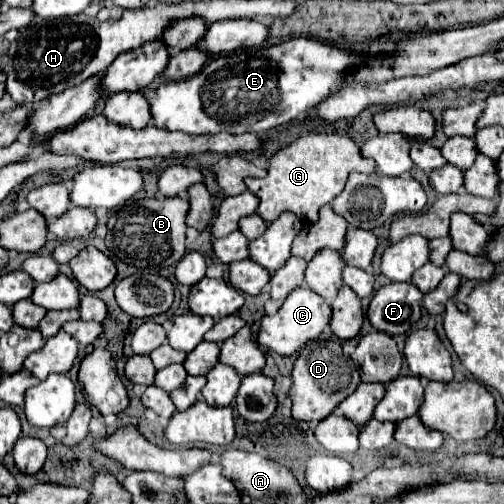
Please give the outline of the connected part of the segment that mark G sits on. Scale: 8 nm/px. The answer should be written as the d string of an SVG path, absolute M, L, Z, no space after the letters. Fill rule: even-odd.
M307 133L295 139L291 145L275 151L269 157L267 175L261 179L247 177L247 189L259 197L257 213L267 223L277 219L283 209L293 211L301 221L315 223L319 215L319 207L327 205L343 191L345 179L351 171L359 173L373 173L375 163L359 153L359 145L353 143L349 137L337 137L333 133Z

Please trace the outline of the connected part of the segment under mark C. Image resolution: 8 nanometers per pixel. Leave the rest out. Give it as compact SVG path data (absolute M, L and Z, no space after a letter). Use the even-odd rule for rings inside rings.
M301 285L287 295L285 303L281 305L281 309L275 315L263 315L261 317L257 343L265 349L271 349L271 351L283 355L283 357L295 355L305 347L307 341L317 339L321 335L321 331L329 323L329 319L331 319L329 303L325 303L325 299L321 299L315 291L309 291L309 287Z

